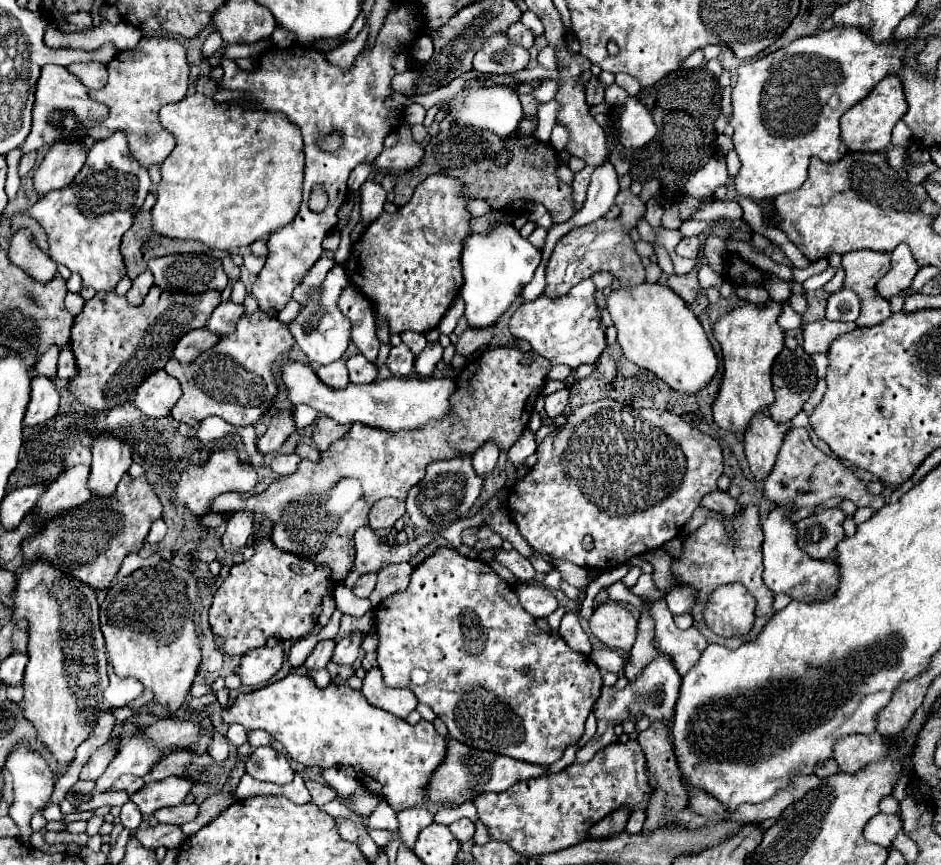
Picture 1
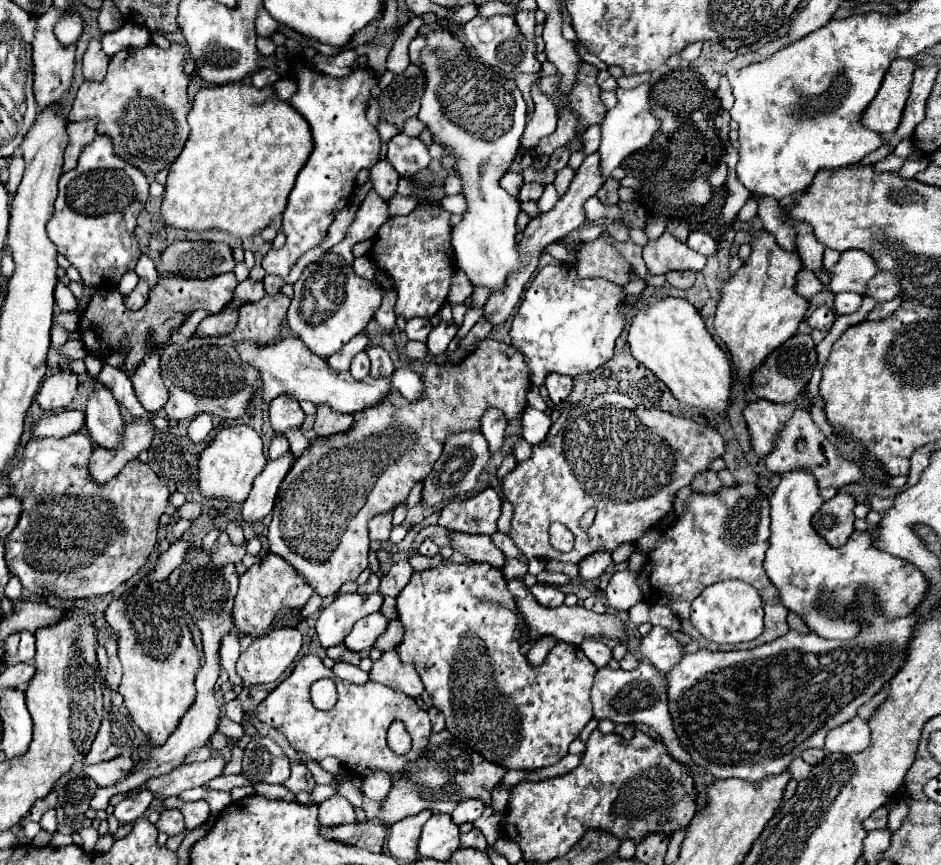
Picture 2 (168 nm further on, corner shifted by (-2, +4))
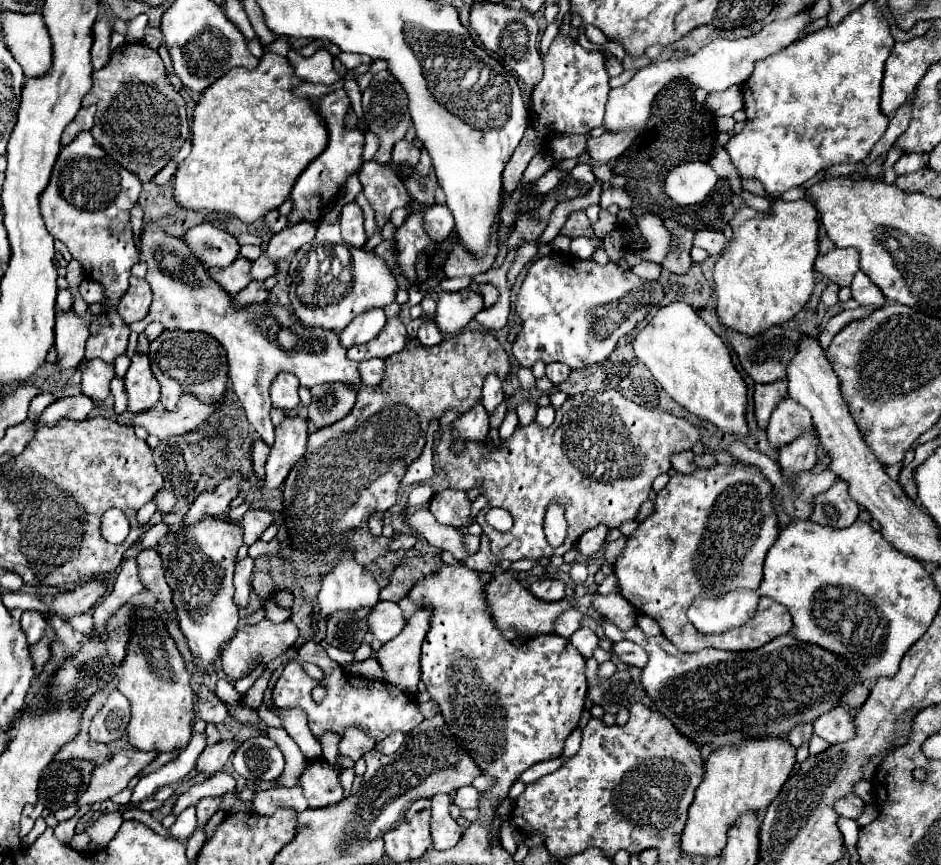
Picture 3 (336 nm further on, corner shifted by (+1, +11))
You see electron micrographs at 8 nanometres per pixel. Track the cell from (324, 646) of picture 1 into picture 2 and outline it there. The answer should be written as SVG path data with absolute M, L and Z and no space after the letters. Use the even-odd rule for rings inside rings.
M379 592L361 596L361 594L337 594L333 602L329 602L317 618L315 630L323 648L335 646L343 642L343 638L351 632L353 624L363 616L377 612L383 604L383 596Z

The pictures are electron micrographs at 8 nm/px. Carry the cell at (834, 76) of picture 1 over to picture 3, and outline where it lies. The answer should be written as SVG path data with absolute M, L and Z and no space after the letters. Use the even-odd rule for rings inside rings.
M866 1L860 9L846 15L836 27L822 27L778 53L756 61L752 75L742 85L746 125L742 133L732 137L726 145L742 181L758 179L766 193L774 195L806 183L822 169L868 157L874 143L888 127L888 117L880 113L880 83L884 61L894 45L890 23L894 23L892 15L884 13L874 1Z

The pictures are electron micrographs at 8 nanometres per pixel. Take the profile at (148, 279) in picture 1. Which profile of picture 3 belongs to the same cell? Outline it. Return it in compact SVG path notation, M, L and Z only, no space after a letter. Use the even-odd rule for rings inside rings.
M130 277L128 291L120 297L120 301L112 307L112 311L116 311L124 319L124 323L134 323L148 315L150 303L152 303L152 291L146 279Z

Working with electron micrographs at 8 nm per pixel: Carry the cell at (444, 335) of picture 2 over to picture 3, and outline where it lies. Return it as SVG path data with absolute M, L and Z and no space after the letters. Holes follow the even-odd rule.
M462 289L462 291L456 291L456 293L444 291L438 299L438 309L436 309L436 315L434 315L434 323L444 335L458 335L478 311L482 311L482 297L478 293L474 293L472 289Z

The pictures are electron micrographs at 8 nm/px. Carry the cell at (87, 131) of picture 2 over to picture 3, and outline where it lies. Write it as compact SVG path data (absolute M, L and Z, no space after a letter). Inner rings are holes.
M90 105L90 107L84 107L78 111L78 115L74 117L74 121L68 125L68 129L64 129L64 137L62 137L62 147L66 147L80 131L90 131L92 125L94 125L94 113L96 113L96 107Z

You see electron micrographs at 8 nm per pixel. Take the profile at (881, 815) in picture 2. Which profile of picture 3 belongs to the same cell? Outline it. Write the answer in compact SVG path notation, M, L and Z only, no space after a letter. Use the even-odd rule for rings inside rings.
M854 795L854 797L848 797L848 801L840 801L840 805L836 805L836 809L838 809L838 813L842 817L858 819L862 815L862 811L864 811L864 805L866 805L864 799L858 797L858 795Z

